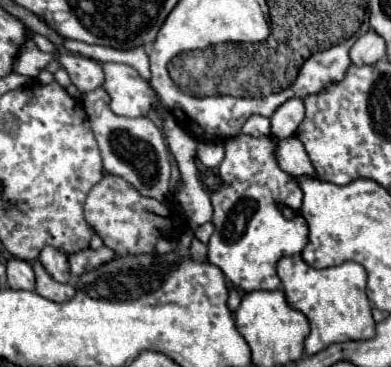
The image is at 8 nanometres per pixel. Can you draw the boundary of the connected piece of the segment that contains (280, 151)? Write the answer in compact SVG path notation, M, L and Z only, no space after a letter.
M294 136L290 140L278 140L276 158L280 168L284 168L292 176L310 176L316 178L316 170L304 152L304 146Z

